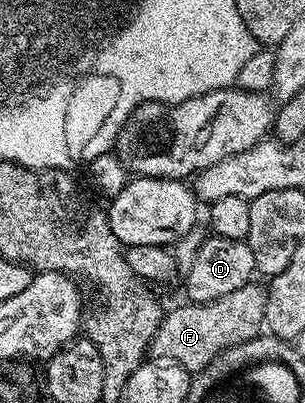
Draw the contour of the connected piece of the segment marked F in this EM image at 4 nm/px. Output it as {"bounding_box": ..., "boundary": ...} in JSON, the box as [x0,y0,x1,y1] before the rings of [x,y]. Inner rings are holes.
{"bounding_box":[151,282,268,374],"boundary":[[[250,282],[242,286],[242,290],[234,290],[234,294],[226,294],[226,298],[205,304],[184,302],[181,308],[173,312],[165,311],[164,321],[152,338],[151,355],[174,358],[174,362],[181,364],[189,374],[201,372],[210,366],[210,362],[214,362],[218,354],[261,335],[265,327],[267,297],[268,293],[263,287],[259,288],[256,282]]]}

